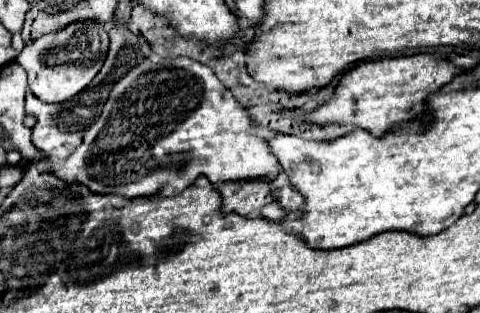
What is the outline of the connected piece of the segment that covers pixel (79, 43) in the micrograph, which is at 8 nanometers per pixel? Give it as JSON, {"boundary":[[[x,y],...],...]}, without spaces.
{"boundary":[[[79,21],[69,23],[55,33],[47,33],[39,37],[33,45],[27,45],[19,53],[17,63],[27,71],[29,89],[31,93],[35,93],[35,97],[39,97],[43,103],[63,103],[81,93],[93,81],[93,77],[103,67],[107,51],[109,35],[103,25],[95,21]]]}

